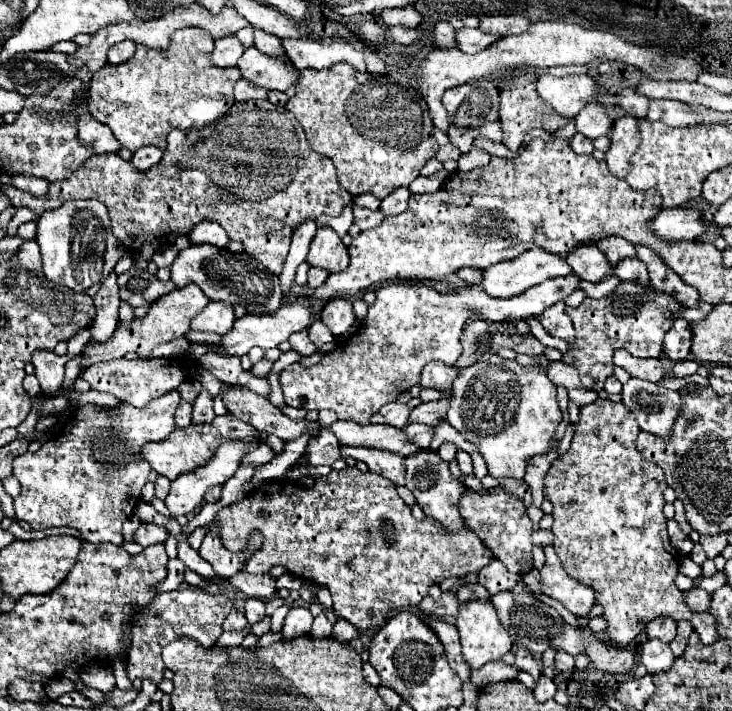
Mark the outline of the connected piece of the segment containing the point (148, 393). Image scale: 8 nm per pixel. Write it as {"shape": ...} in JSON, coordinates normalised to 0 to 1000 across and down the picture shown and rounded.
{"shape":[[[153,505],[153,508],[137,508],[123,513],[112,527],[115,536],[123,539],[126,547],[131,550],[145,550],[158,556],[161,561],[167,561],[175,570],[183,572],[197,572],[205,561],[213,561],[219,556],[224,556],[232,547],[240,547],[249,536],[254,536],[254,522],[251,513],[246,513],[246,508],[232,508],[232,505]]]}

